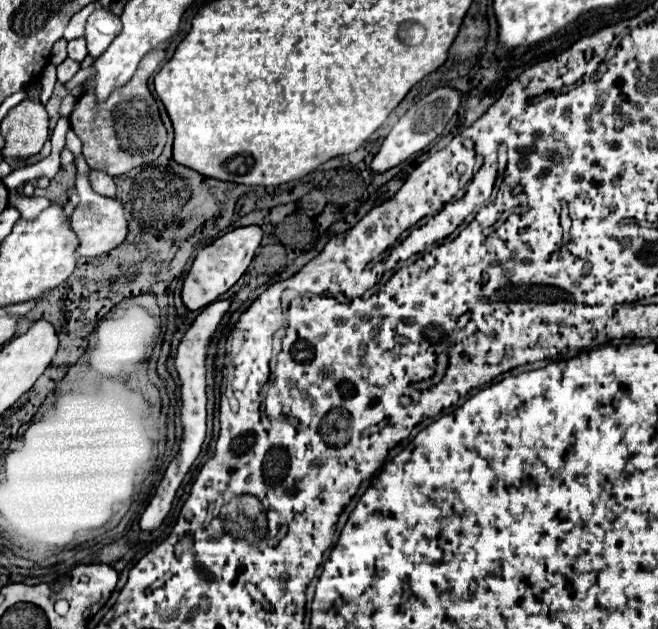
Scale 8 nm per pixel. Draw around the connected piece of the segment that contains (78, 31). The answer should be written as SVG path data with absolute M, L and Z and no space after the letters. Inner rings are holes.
M94 3L86 5L82 11L78 11L78 13L70 19L70 23L68 23L66 31L64 31L64 39L66 39L66 41L72 41L72 39L84 35L84 25L86 25L86 19L88 19L88 15L90 15L92 11L94 11Z

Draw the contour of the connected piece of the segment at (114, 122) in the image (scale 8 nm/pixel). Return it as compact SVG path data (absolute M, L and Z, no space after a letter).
M154 49L148 53L140 61L134 77L126 85L112 91L104 103L96 103L96 95L82 95L78 99L70 115L70 125L82 141L82 153L90 169L98 169L110 177L116 177L160 157L168 135L160 119L158 101L148 89L148 79L152 73L156 73L164 59L164 49Z

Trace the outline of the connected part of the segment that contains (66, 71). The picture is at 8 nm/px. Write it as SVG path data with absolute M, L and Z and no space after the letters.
M66 59L64 63L58 65L58 81L60 83L68 83L76 75L78 69L80 69L80 63L76 63L72 59Z

